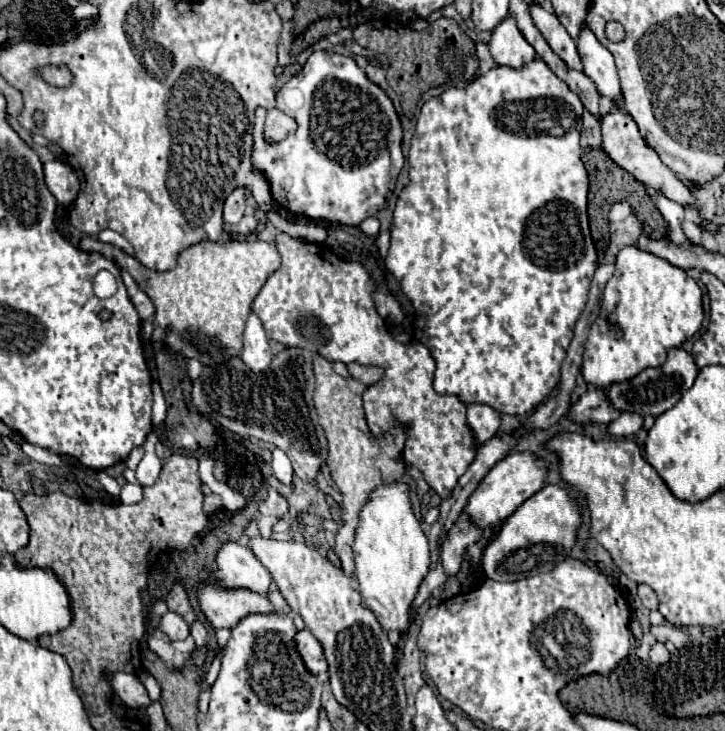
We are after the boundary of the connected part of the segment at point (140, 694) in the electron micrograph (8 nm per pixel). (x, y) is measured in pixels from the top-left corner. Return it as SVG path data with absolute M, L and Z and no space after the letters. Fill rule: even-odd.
M115 673L113 675L113 691L121 697L121 701L133 709L137 707L147 707L151 699L147 697L147 689L143 683L137 679L137 675L131 673Z

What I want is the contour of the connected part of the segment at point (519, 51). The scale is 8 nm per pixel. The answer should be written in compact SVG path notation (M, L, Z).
M509 15L505 17L491 33L489 49L493 59L499 65L509 65L509 67L521 67L523 63L529 63L535 59L533 47L525 41L521 31L517 29L515 19Z

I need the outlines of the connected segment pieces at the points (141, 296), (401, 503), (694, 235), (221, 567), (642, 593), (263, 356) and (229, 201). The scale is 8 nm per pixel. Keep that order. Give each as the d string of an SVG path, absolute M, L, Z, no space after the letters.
M123 271L121 277L123 277L123 283L125 283L125 287L127 287L127 293L129 293L129 297L131 297L135 309L139 311L139 317L141 317L143 321L151 321L153 315L155 315L155 307L153 307L151 299L149 299L141 289L135 287L135 281L133 281L133 277L131 277L127 271Z
M403 481L381 483L359 509L359 523L353 543L355 577L365 607L369 607L385 631L409 627L409 607L419 583L429 573L429 539L411 507L409 487Z
M683 221L683 231L685 231L685 235L687 235L687 239L689 239L691 243L701 243L701 233L703 233L703 229L701 229L697 223L693 223L693 221Z
M225 543L217 553L217 569L213 575L223 587L245 587L259 595L267 595L273 583L271 573L261 565L261 561L239 543Z
M639 585L637 591L639 591L639 597L641 597L641 601L643 601L645 607L649 607L649 609L657 609L659 607L657 595L655 595L655 591L649 585Z
M249 313L247 323L245 323L241 359L253 371L265 371L269 367L269 363L271 363L269 341L267 341L263 323L261 323L261 319L255 313Z
M237 187L227 199L225 199L225 211L223 211L223 219L225 223L237 225L241 221L245 213L245 189Z

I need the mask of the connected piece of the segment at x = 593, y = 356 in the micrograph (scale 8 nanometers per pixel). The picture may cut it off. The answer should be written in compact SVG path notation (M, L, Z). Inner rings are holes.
M623 247L617 253L615 273L605 285L595 328L588 333L581 365L583 379L597 389L607 389L633 379L647 367L661 367L667 351L691 339L701 329L701 323L703 293L693 277L647 251ZM615 329L619 329L619 335L615 335Z

